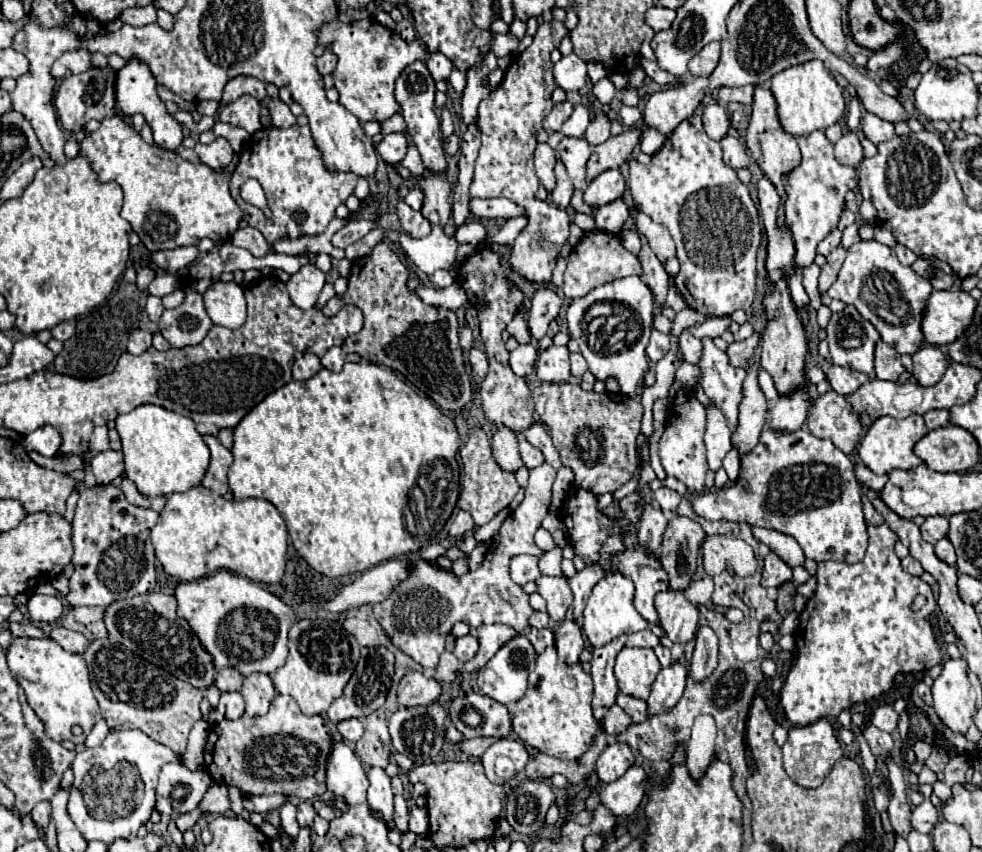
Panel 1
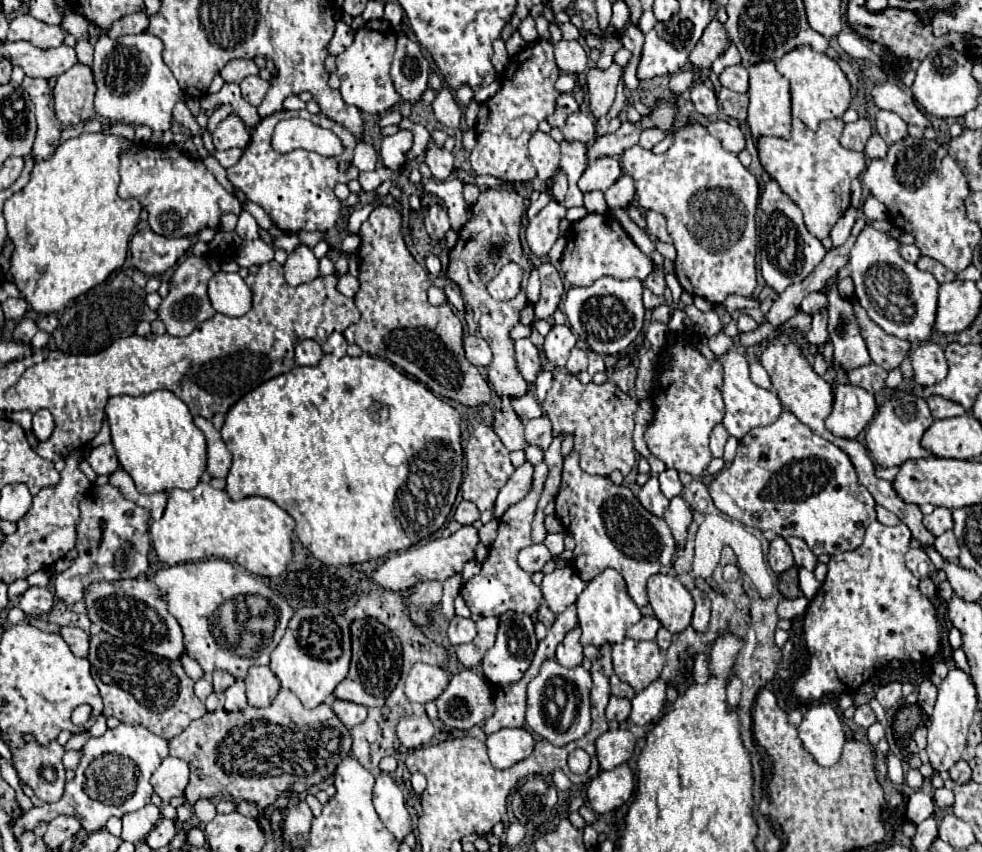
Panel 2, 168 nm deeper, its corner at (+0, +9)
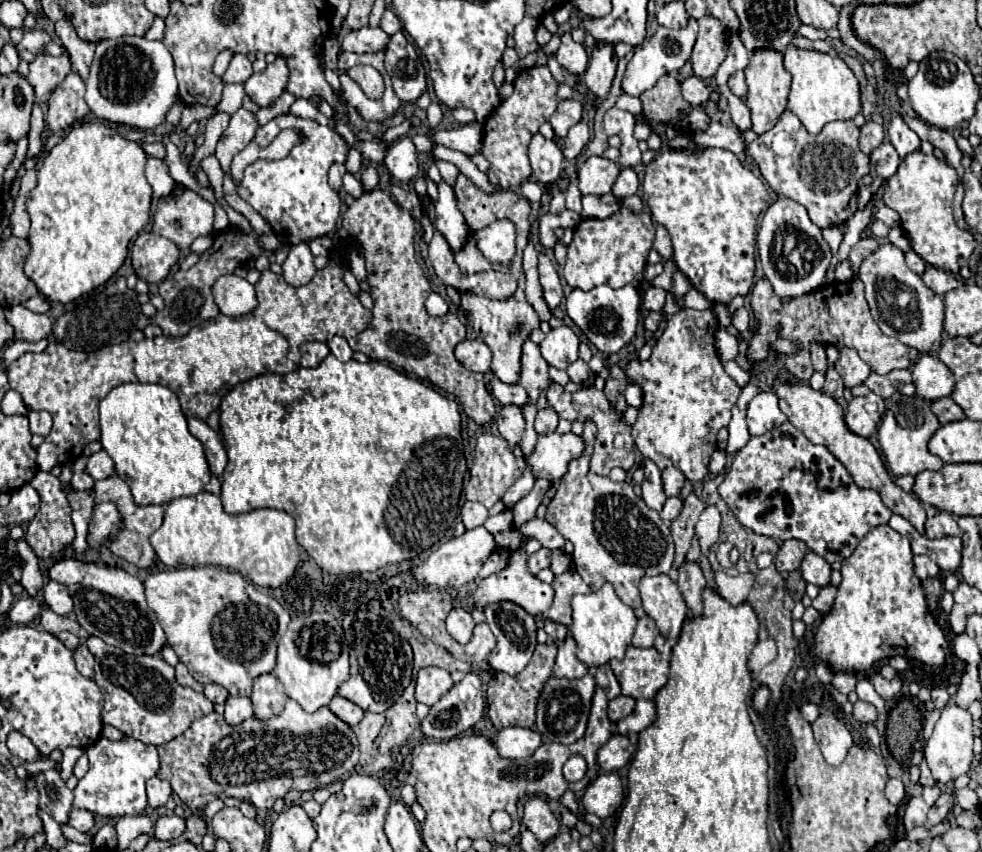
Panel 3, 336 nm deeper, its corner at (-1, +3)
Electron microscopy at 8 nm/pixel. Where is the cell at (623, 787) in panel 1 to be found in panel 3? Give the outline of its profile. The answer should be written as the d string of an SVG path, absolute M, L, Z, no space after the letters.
M602 773L588 785L582 797L582 805L588 813L606 819L622 807L622 799L624 789L620 777L616 773Z

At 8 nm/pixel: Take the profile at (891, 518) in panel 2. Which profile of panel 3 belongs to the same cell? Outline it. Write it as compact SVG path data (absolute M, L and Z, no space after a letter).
M894 515L888 525L910 539L914 555L928 555L932 561L938 563L942 571L956 571L960 567L960 561L962 561L962 539L960 537L926 539L900 515Z

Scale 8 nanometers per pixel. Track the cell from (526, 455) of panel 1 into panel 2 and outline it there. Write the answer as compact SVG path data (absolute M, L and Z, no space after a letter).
M539 417L539 419L531 419L525 425L525 441L529 445L541 447L543 451L549 449L553 435L551 435L551 421L547 417Z

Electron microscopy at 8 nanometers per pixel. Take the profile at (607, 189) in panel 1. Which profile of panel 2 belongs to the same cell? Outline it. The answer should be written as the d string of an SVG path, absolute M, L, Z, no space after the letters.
M601 157L589 161L585 173L579 179L579 189L587 191L607 191L623 175L619 157Z

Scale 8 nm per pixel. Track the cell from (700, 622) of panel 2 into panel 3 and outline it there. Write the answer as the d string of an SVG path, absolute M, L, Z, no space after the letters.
M684 561L680 567L678 567L678 589L688 605L688 609L694 613L694 615L700 615L702 613L702 589L706 587L706 579L702 575L702 569L700 569L700 563L696 561Z

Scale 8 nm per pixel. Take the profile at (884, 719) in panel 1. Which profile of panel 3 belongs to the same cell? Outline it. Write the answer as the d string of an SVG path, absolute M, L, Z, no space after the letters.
M874 673L870 675L870 683L874 685L876 693L882 697L882 699L896 699L900 695L900 689L902 689L902 683L898 679L884 679L880 673Z

